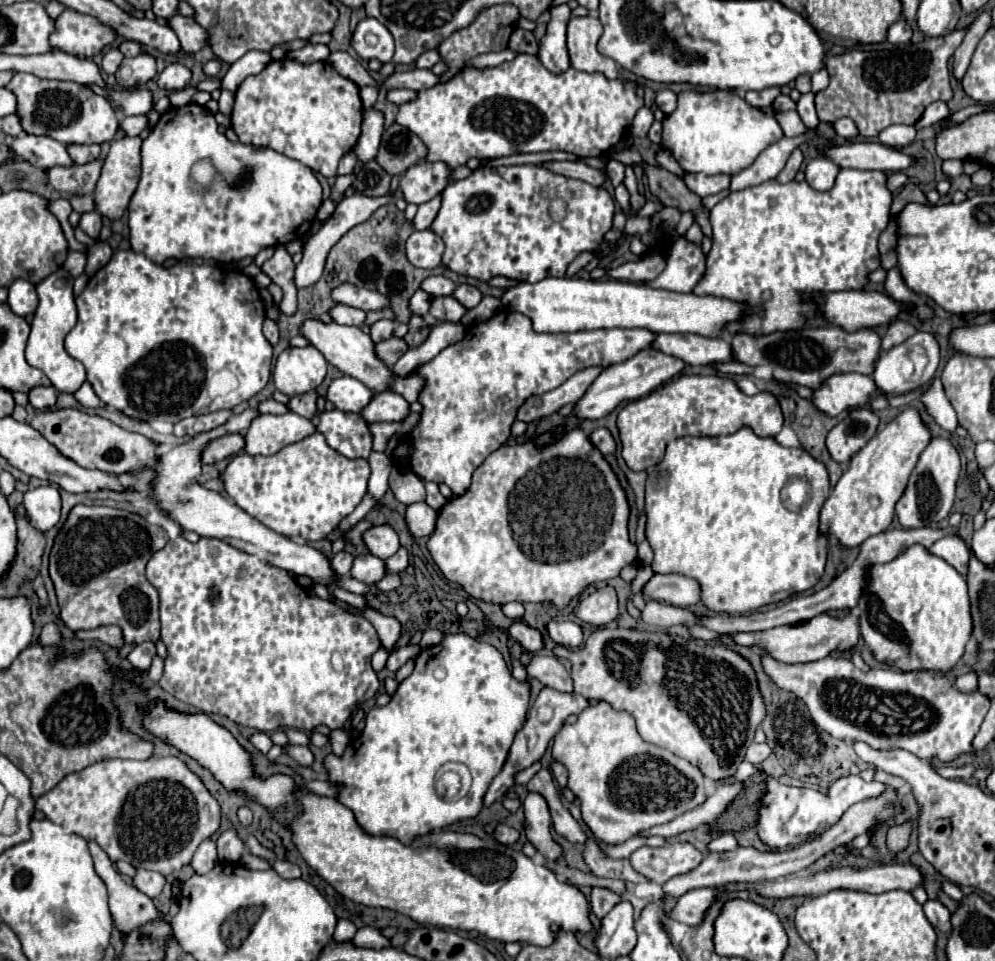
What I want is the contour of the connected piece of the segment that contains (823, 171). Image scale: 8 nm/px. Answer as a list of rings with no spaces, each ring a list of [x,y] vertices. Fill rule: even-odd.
[[[818,156],[806,166],[806,182],[816,190],[826,192],[834,186],[838,172],[840,172],[840,168],[834,162],[830,162],[824,156]]]

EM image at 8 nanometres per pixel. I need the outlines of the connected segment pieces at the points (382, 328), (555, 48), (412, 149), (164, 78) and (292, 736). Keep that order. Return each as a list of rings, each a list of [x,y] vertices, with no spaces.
[[[378,320],[370,326],[370,336],[374,342],[388,340],[392,336],[392,330],[394,330],[394,320]]]
[[[560,4],[550,8],[550,24],[544,40],[540,42],[540,52],[538,58],[550,70],[552,74],[566,72],[570,68],[568,60],[568,50],[566,50],[566,24],[570,18],[570,8],[568,4]]]
[[[392,124],[382,134],[380,152],[376,156],[376,162],[390,174],[398,176],[412,164],[424,160],[428,156],[426,144],[410,130],[406,130],[400,124]]]
[[[170,64],[164,68],[164,72],[158,76],[158,86],[162,90],[174,92],[174,90],[182,90],[188,86],[188,82],[192,80],[192,72],[190,68],[186,68],[184,64]]]
[[[289,729],[286,731],[289,743],[295,745],[308,746],[310,739],[306,732],[296,729]]]

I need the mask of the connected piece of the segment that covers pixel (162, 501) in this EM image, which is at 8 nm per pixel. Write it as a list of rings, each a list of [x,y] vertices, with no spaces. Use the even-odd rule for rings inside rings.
[[[246,408],[242,414],[234,414],[222,426],[208,430],[208,432],[202,432],[202,434],[190,438],[188,442],[172,448],[168,454],[160,456],[160,466],[156,470],[158,478],[154,482],[154,496],[156,496],[158,504],[170,514],[170,518],[174,522],[178,522],[184,530],[192,530],[192,532],[196,532],[200,536],[208,536],[208,538],[220,538],[220,540],[232,544],[234,548],[256,554],[260,560],[264,560],[272,566],[284,568],[284,570],[294,572],[298,576],[308,576],[314,584],[322,584],[326,588],[332,588],[332,586],[336,586],[340,576],[336,576],[336,572],[332,572],[332,564],[330,564],[330,558],[326,554],[322,554],[320,550],[316,550],[308,544],[292,542],[290,538],[266,528],[256,518],[248,516],[232,500],[220,498],[220,494],[206,490],[200,484],[192,484],[192,480],[200,474],[200,468],[202,468],[200,448],[204,448],[204,444],[208,444],[208,440],[216,440],[216,438],[226,436],[226,434],[236,434],[236,432],[244,434],[248,430],[248,424],[252,424],[252,420],[256,416],[260,416],[258,408]]]

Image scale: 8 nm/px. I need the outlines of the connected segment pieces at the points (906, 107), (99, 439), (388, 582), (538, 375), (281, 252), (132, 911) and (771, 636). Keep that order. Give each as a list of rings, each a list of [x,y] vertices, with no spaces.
[[[954,30],[948,36],[924,38],[914,46],[906,44],[896,50],[850,50],[830,56],[826,60],[826,68],[832,74],[830,84],[816,94],[818,118],[832,122],[848,116],[856,122],[862,138],[878,138],[878,134],[892,124],[916,124],[928,104],[952,100],[948,60],[962,38],[964,30]]]
[[[56,408],[56,410],[38,410],[26,420],[32,428],[36,428],[48,442],[52,442],[66,458],[74,460],[84,468],[96,468],[112,474],[128,474],[142,468],[156,468],[156,442],[120,428],[118,424],[104,420],[100,416],[90,416],[76,408]]]
[[[386,574],[376,586],[382,590],[382,592],[390,592],[390,590],[394,590],[394,588],[398,588],[402,584],[402,580],[400,580],[400,576],[392,576],[392,574]]]
[[[504,308],[498,310],[490,320],[480,322],[480,324],[476,324],[476,326],[470,326],[470,328],[466,330],[464,340],[460,340],[460,342],[456,342],[456,344],[450,344],[444,352],[440,352],[440,354],[434,356],[428,364],[422,364],[422,366],[416,370],[416,374],[418,374],[420,378],[424,378],[424,386],[422,386],[422,390],[420,390],[420,394],[418,394],[418,402],[422,404],[420,420],[418,420],[418,424],[414,426],[412,434],[410,434],[410,456],[406,458],[410,470],[412,470],[416,476],[420,476],[422,480],[426,480],[426,482],[438,482],[438,484],[442,482],[442,484],[448,484],[448,488],[450,488],[452,492],[464,494],[464,492],[470,488],[472,472],[486,460],[486,456],[488,456],[490,452],[494,452],[496,448],[500,448],[500,446],[510,438],[510,428],[512,428],[512,424],[516,422],[516,412],[518,412],[518,408],[520,408],[530,396],[540,396],[540,394],[546,394],[546,392],[554,390],[556,386],[560,386],[562,382],[566,382],[572,374],[576,374],[576,372],[580,372],[580,370],[584,370],[584,368],[590,368],[590,366],[608,368],[608,366],[612,366],[612,364],[620,364],[620,362],[632,358],[632,356],[634,356],[636,352],[640,352],[642,348],[648,348],[648,346],[654,342],[654,338],[656,338],[654,332],[642,330],[642,328],[580,330],[580,332],[572,332],[572,334],[538,334],[538,332],[534,332],[534,328],[532,328],[532,320],[528,320],[528,316],[524,316],[522,312],[512,312],[512,310],[508,310],[508,312],[504,314]]]
[[[278,246],[274,256],[262,264],[262,272],[270,276],[272,282],[276,282],[284,290],[284,298],[280,302],[280,310],[284,314],[294,314],[296,312],[296,284],[292,280],[294,276],[294,262],[292,256],[284,246]]]
[[[88,842],[88,848],[94,858],[96,874],[104,880],[108,888],[110,912],[122,936],[128,936],[132,928],[140,928],[144,924],[152,924],[152,920],[166,918],[164,912],[158,910],[152,898],[144,896],[136,886],[124,882],[124,878],[114,868],[114,862],[106,856],[106,852],[96,842]]]
[[[826,612],[798,624],[786,624],[770,630],[760,630],[760,632],[732,632],[728,634],[736,644],[740,646],[760,646],[764,648],[772,658],[788,664],[798,664],[798,662],[814,662],[822,660],[832,652],[850,652],[856,648],[860,640],[860,628],[856,622],[856,616],[850,612],[844,618],[830,616]]]

